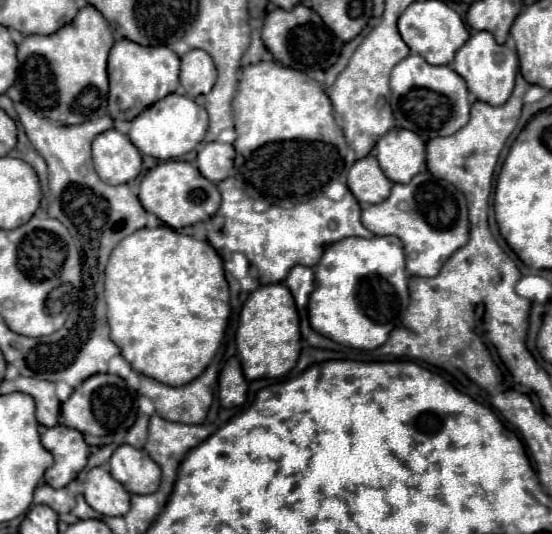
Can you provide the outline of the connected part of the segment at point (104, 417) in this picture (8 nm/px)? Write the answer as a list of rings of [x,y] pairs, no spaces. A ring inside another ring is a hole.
[[[92,375],[74,389],[68,401],[62,403],[62,425],[82,431],[86,443],[92,447],[112,443],[116,433],[130,429],[134,421],[136,421],[134,397],[126,389],[124,379],[116,375]]]

